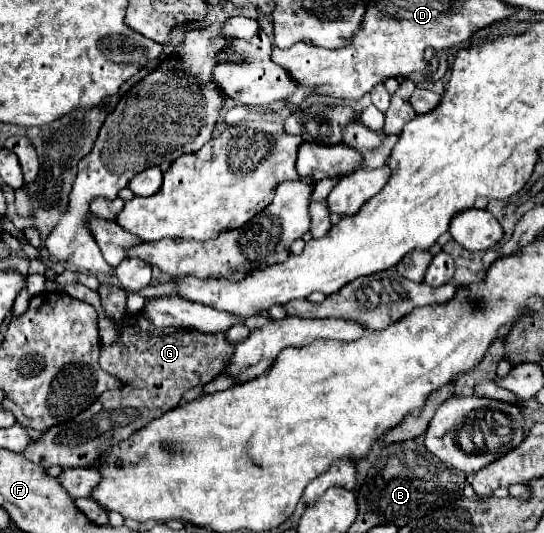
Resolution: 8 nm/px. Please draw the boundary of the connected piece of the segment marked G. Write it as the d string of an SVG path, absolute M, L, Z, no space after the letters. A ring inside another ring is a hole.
M103 284L97 292L101 296L107 318L113 320L117 330L117 340L113 344L101 346L99 362L103 370L117 374L127 386L101 394L97 402L83 414L75 416L75 420L45 430L41 438L31 442L21 452L29 462L41 464L43 468L77 468L95 464L105 450L129 438L133 432L163 416L167 410L177 408L187 390L205 386L207 382L221 376L231 360L233 344L225 338L225 334L203 334L195 330L167 328L159 330L149 326L147 314L127 312L127 292L123 288Z

